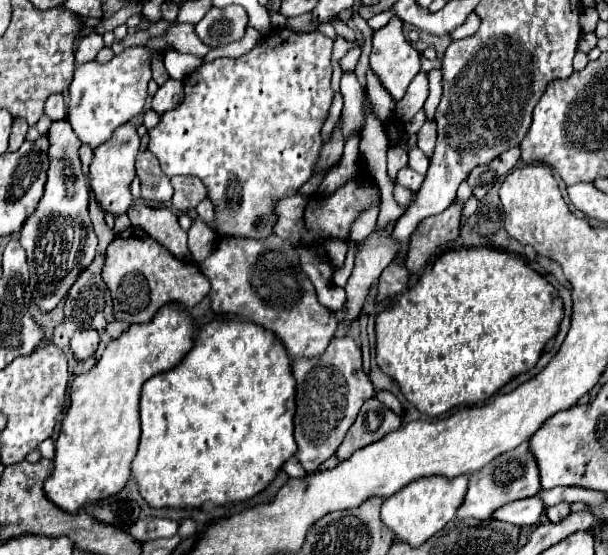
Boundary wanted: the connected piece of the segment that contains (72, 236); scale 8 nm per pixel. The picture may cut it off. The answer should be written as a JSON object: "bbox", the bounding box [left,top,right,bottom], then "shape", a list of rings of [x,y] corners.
{"bbox":[19,119,97,311],"shape":[[[67,119],[55,121],[49,129],[49,171],[43,191],[43,199],[35,209],[35,215],[23,223],[19,231],[19,243],[27,251],[29,265],[29,283],[33,299],[45,311],[51,311],[71,289],[79,273],[89,267],[95,257],[97,237],[89,221],[89,189],[87,175],[81,171],[79,163],[81,141],[75,135]]]}

